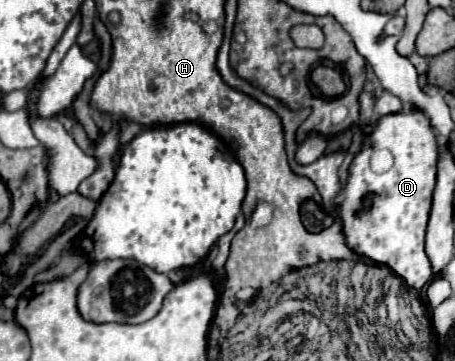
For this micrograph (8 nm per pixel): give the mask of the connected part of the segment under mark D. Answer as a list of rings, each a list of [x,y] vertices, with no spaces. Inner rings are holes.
[[[410,107],[408,111],[382,115],[376,123],[358,125],[358,131],[364,137],[364,143],[352,159],[348,181],[344,185],[344,199],[336,209],[346,245],[356,255],[390,267],[408,283],[408,287],[422,289],[432,277],[432,263],[424,251],[424,235],[436,185],[438,160],[438,145],[430,119],[422,109]],[[382,149],[392,153],[394,163],[388,171],[374,173],[372,155]],[[366,193],[374,195],[374,205],[370,211],[358,215],[360,201]]]

